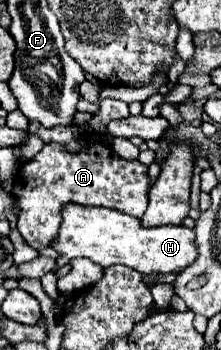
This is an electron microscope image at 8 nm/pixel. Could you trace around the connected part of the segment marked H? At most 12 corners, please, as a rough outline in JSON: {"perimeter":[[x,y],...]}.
{"perimeter":[[66,204],[58,268],[88,258],[140,274],[196,258],[186,226],[144,228],[110,208]]}

